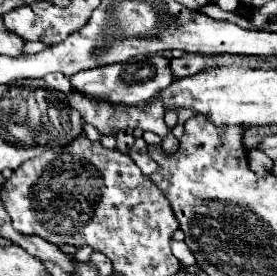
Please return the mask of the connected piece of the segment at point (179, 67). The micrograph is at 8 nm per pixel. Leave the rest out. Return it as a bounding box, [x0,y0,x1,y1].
[170,55,206,79]

